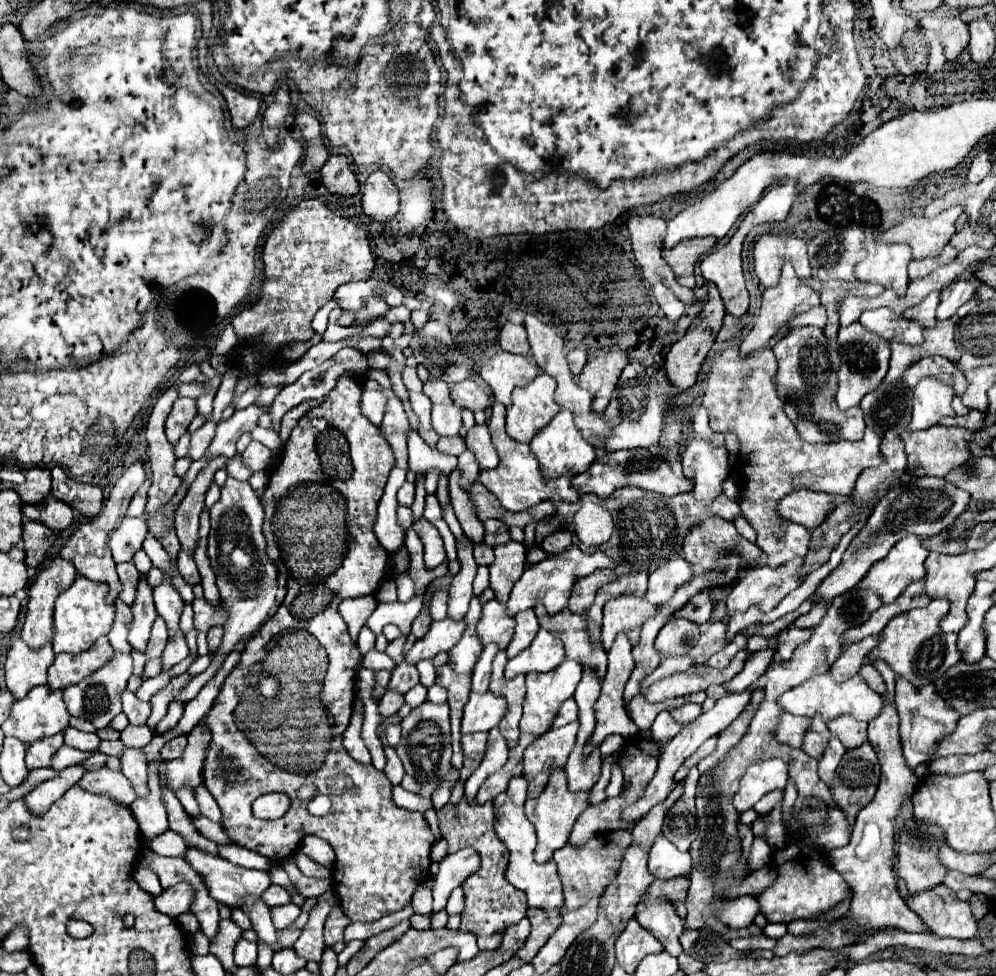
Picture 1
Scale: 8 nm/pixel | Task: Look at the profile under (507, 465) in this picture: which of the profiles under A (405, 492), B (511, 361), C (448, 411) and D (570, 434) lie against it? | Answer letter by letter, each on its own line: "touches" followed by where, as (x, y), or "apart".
A: apart
B: touches (501, 403)
C: apart
D: touches (542, 466)

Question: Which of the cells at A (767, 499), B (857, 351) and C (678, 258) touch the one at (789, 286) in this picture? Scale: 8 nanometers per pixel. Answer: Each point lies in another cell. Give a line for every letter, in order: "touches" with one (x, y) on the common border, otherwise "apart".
A: touches (749, 355)
B: apart
C: apart

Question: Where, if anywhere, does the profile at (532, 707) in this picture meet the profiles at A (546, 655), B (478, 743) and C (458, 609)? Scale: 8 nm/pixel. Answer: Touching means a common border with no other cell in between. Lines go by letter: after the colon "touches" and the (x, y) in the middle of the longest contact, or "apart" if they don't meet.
A: touches (548, 670)
B: apart
C: apart

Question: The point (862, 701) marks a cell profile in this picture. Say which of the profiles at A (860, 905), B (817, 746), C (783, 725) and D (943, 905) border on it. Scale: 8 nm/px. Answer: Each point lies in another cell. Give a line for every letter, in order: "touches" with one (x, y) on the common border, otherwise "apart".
A: touches (879, 711)
B: touches (821, 716)
C: touches (796, 714)
D: apart

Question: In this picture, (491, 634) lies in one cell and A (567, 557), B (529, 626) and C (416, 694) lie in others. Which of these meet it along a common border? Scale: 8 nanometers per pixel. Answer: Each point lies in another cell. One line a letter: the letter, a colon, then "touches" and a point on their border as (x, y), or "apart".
A: touches (507, 611)
B: touches (513, 633)
C: apart

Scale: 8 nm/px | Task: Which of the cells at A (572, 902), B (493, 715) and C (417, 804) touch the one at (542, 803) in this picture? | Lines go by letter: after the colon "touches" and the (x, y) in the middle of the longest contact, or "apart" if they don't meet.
A: touches (557, 849)
B: apart
C: apart

